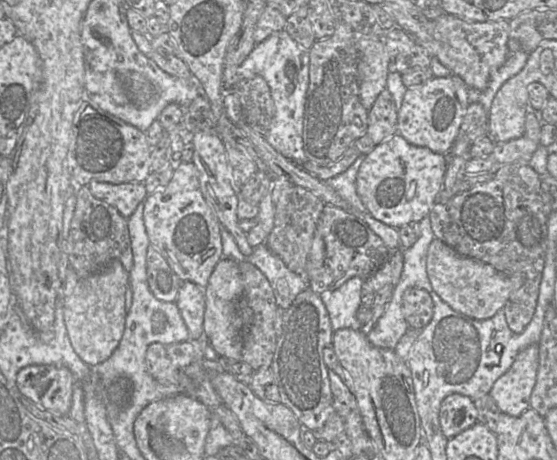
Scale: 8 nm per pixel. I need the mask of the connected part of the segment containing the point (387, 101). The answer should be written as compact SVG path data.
M384 89L367 111L367 131L355 140L342 156L334 163L320 166L306 161L301 167L326 182L345 172L355 160L370 153L378 144L397 133L397 110L391 93Z

